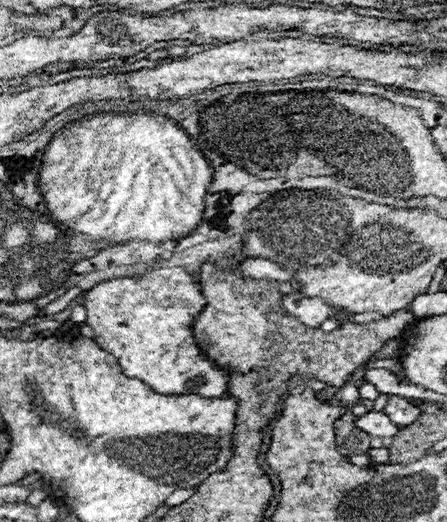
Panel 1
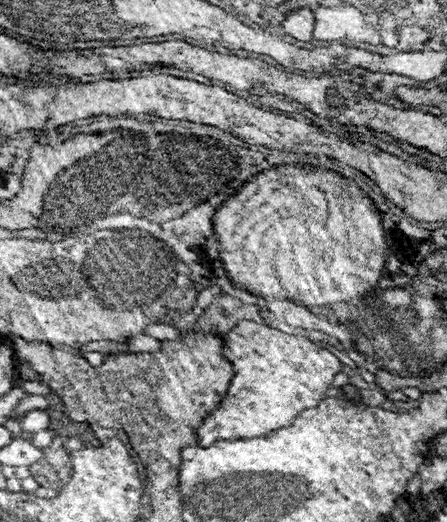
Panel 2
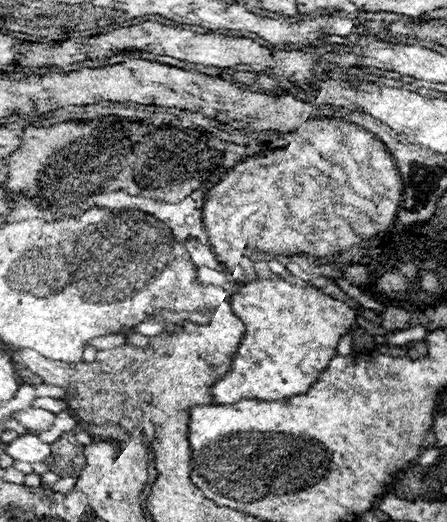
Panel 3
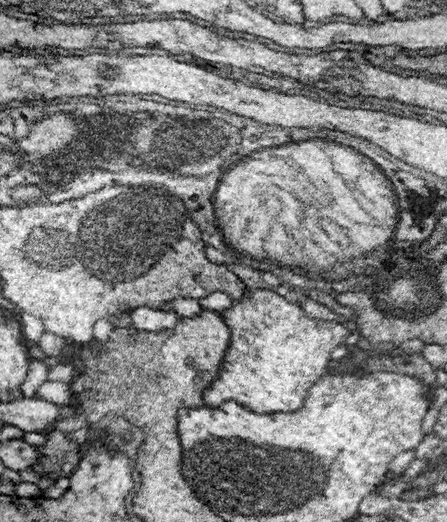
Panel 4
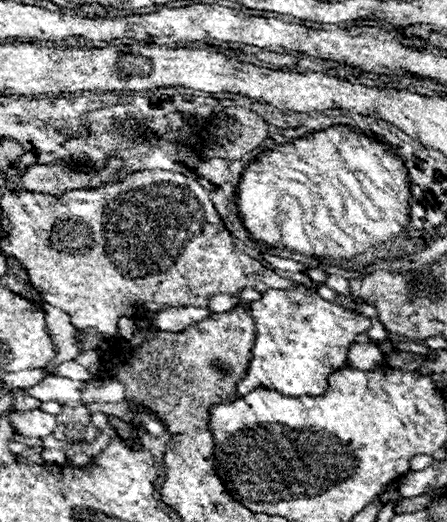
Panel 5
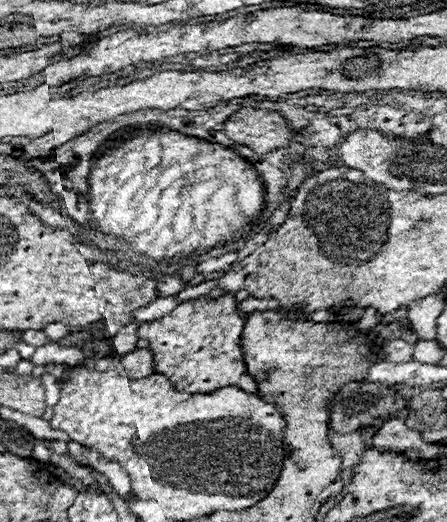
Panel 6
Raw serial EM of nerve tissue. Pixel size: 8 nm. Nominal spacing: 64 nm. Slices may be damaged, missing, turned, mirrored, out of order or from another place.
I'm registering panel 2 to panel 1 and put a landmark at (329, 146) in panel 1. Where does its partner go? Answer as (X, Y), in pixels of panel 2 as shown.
(109, 192)

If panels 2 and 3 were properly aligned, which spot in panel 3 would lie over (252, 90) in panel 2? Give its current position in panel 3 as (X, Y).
(234, 70)

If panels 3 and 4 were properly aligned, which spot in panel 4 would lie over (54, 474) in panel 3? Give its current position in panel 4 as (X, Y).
(44, 481)

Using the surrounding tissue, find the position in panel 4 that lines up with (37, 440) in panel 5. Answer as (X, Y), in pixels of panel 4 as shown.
(13, 474)

